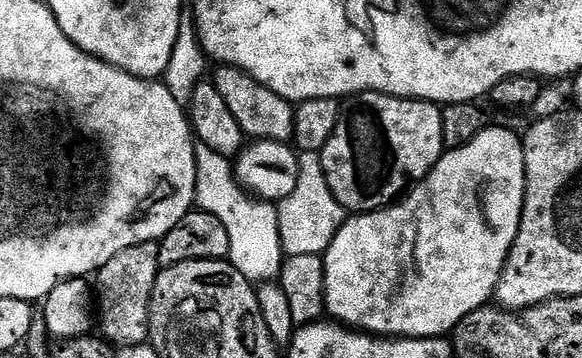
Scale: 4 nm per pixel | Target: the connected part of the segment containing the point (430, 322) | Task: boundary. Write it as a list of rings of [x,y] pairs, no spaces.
[[[489,127],[470,143],[447,150],[428,176],[403,199],[375,213],[349,216],[337,231],[323,254],[327,312],[353,330],[385,339],[451,334],[470,311],[485,308],[493,300],[508,252],[518,235],[525,191],[524,143],[519,132]]]

